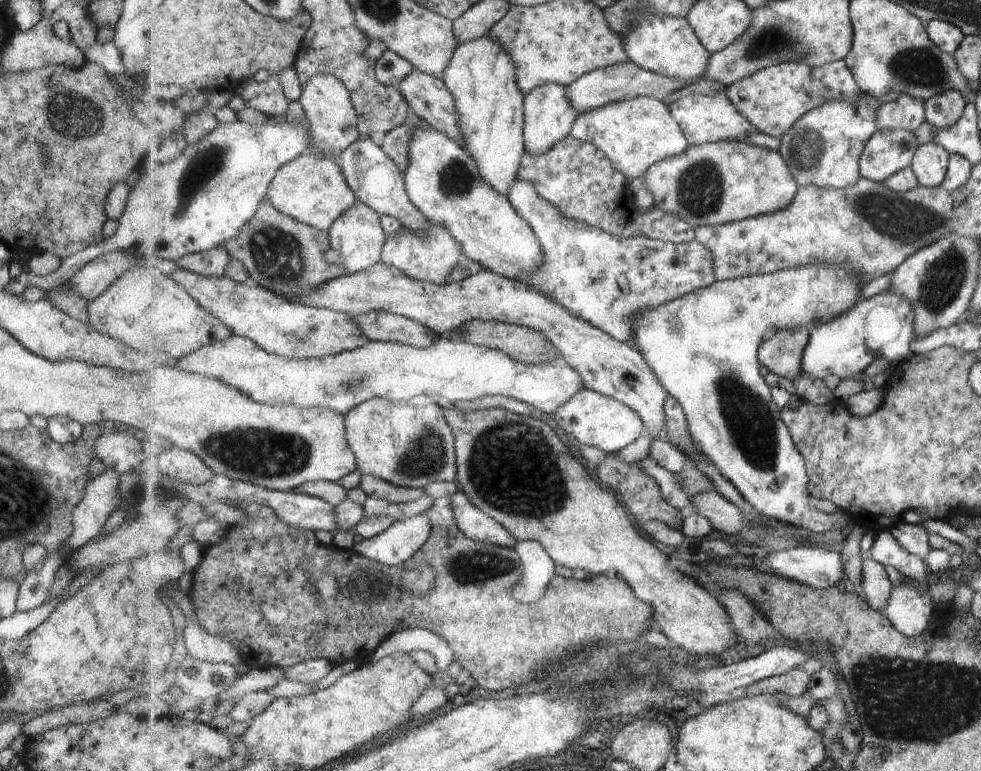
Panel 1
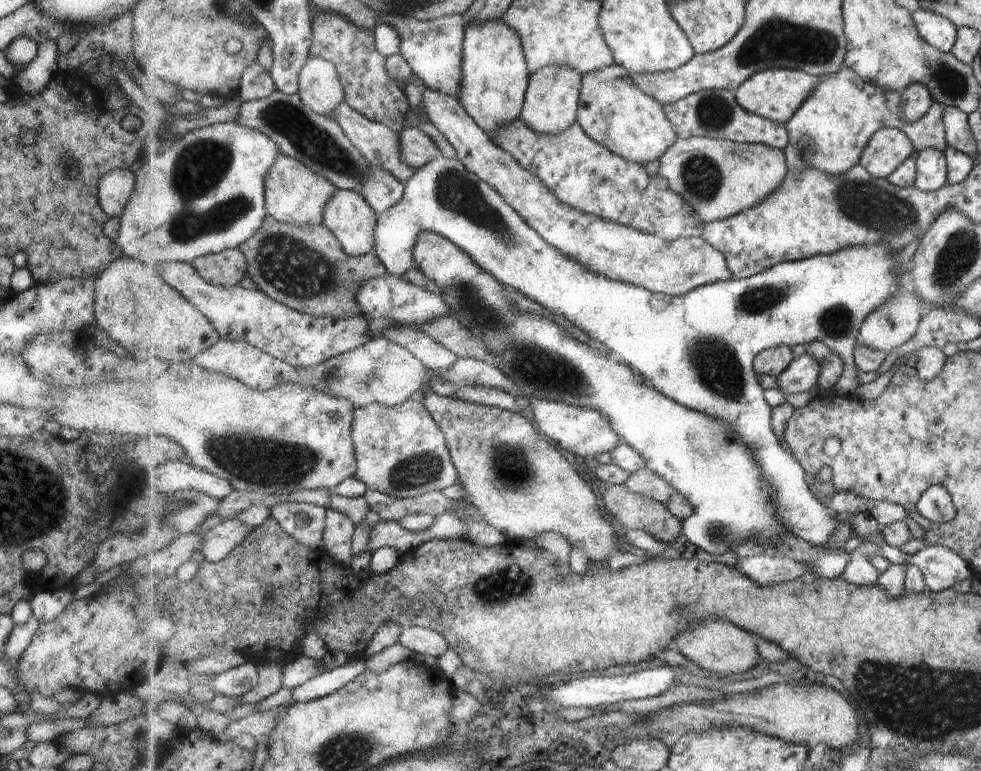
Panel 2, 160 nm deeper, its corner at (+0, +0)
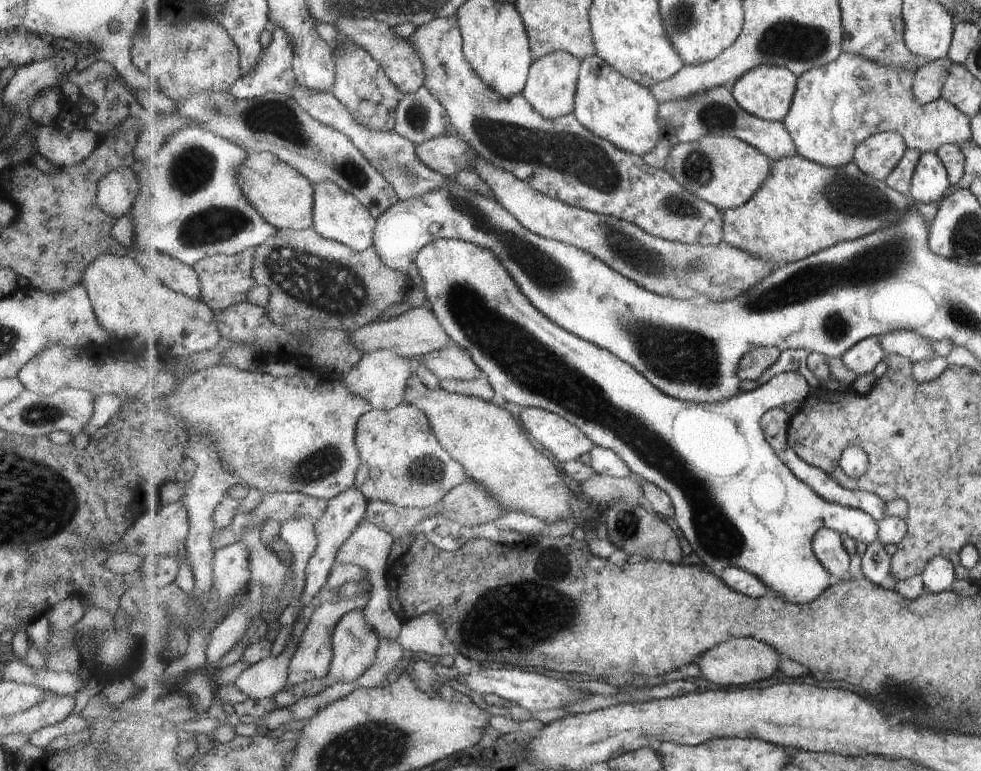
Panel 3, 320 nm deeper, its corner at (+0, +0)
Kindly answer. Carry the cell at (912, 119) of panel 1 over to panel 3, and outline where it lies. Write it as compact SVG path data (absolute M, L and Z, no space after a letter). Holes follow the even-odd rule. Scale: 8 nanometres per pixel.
M945 56L936 61L929 61L918 68L913 90L921 104L936 101L940 97L940 90L946 76L944 68L951 63L951 60Z

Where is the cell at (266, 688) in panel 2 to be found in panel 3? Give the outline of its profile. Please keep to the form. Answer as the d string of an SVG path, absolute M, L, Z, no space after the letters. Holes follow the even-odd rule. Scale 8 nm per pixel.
M369 576L360 583L364 584L364 590L356 597L345 599L339 604L323 603L312 611L310 622L303 632L303 638L299 642L299 647L294 652L288 670L289 682L298 685L313 679L322 679L330 673L330 664L334 659L334 649L332 648L332 634L335 632L339 621L352 610L364 609L368 606L371 596L371 586Z

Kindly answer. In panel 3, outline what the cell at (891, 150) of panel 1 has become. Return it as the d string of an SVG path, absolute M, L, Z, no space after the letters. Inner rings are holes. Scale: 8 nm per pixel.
M898 132L875 133L856 148L854 161L865 174L886 181L907 150L905 139Z

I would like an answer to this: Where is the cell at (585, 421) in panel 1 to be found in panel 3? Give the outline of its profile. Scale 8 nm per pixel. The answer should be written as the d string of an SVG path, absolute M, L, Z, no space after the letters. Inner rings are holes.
M522 407L520 419L526 431L559 463L576 461L596 447L580 428L557 413L537 407Z

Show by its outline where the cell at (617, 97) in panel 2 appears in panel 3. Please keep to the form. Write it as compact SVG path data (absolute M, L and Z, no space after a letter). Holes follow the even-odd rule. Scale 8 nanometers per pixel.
M593 55L582 60L574 115L597 136L643 157L663 138L659 108L660 102L650 89L629 80L600 56Z

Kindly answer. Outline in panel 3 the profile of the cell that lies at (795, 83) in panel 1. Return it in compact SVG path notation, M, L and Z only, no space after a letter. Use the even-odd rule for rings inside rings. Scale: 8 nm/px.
M762 64L760 67L755 67L748 74L742 76L735 84L731 85L731 91L735 100L747 111L753 113L755 116L761 117L768 121L781 122L789 114L794 96L796 95L796 88L799 77L789 70L786 66L777 66L770 64Z

